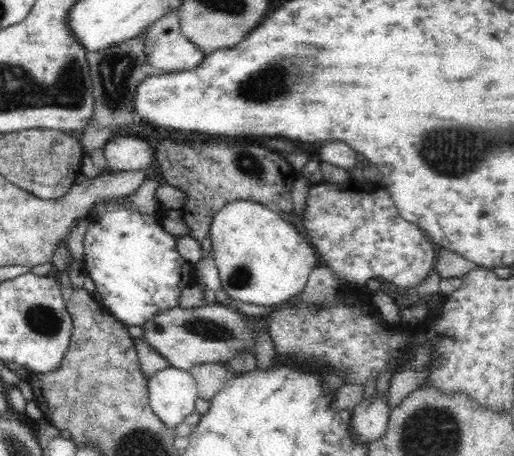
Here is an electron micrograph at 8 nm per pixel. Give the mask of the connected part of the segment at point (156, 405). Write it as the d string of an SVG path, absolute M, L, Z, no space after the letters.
M172 366L161 368L148 378L147 388L152 411L171 430L195 411L197 385L188 371Z

